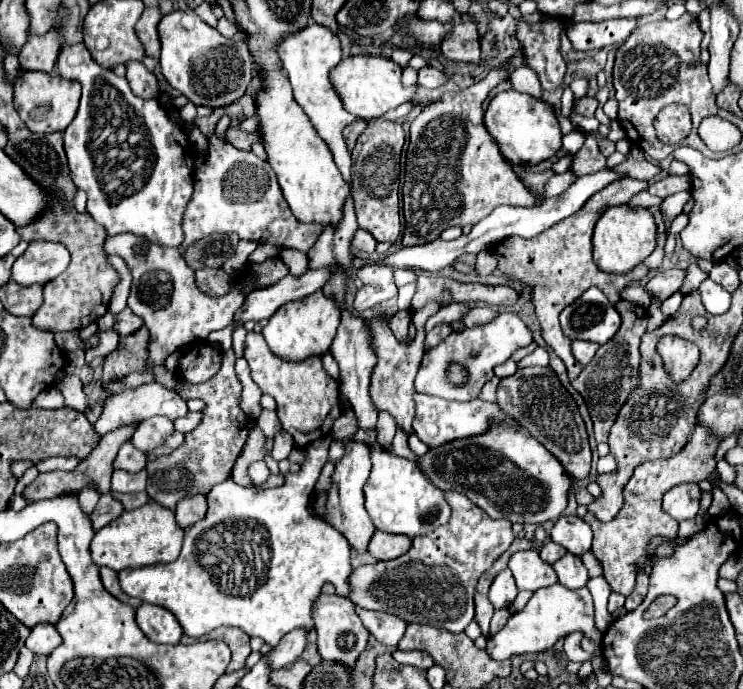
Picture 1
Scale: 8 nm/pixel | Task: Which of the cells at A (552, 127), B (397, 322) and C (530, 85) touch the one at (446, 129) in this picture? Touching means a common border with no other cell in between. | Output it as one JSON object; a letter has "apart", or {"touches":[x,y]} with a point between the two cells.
{"A":{"touches":[494,140]},"B":"apart","C":{"touches":[514,69]}}

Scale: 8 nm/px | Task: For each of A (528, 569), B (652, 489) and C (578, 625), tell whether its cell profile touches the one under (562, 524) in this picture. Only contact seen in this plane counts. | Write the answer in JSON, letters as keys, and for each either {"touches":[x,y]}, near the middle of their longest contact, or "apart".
{"A":"apart","B":{"touches":[591,531]},"C":"apart"}

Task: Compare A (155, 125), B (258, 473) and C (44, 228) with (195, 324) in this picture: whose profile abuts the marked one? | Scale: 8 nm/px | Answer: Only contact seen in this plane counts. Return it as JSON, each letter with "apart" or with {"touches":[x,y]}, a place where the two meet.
{"A":{"touches":[143,238]},"B":"apart","C":{"touches":[103,247]}}

